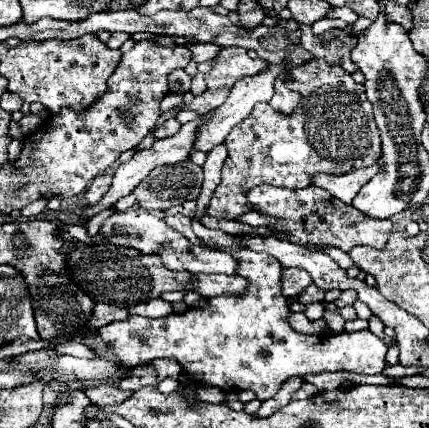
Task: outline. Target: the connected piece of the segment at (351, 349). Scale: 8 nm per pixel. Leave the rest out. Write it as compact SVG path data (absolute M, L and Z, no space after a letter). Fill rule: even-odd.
M241 247L235 259L239 261L237 275L249 279L245 293L213 297L203 309L187 309L185 313L161 319L133 315L125 321L113 321L99 329L99 337L125 367L143 365L153 361L153 357L173 357L193 383L217 385L223 391L249 389L259 401L273 397L281 383L293 375L325 371L373 375L383 371L387 345L369 330L321 337L297 333L289 325L287 317L291 311L281 293L283 265L275 257ZM265 351L267 357L259 357Z

